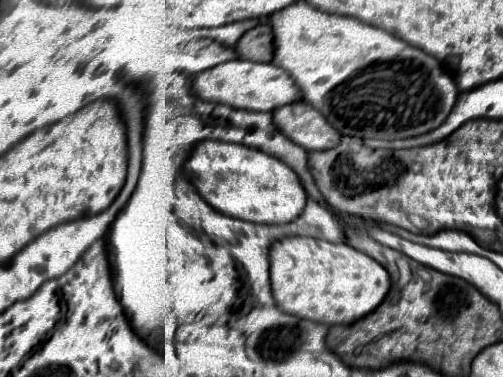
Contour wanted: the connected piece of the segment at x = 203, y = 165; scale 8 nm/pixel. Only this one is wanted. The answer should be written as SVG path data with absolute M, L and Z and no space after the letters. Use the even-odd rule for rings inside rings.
M201 141L187 157L183 173L213 209L241 221L267 225L289 223L301 215L307 203L301 179L289 165L247 145Z

